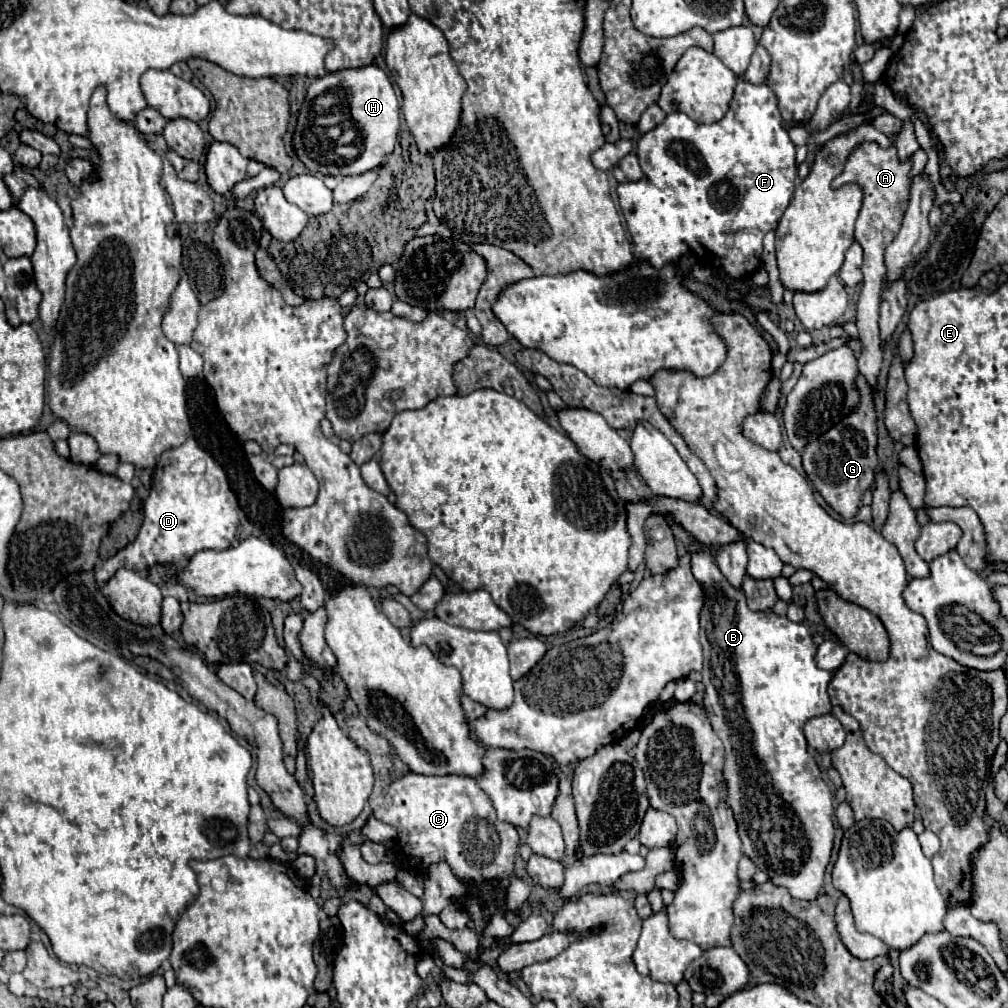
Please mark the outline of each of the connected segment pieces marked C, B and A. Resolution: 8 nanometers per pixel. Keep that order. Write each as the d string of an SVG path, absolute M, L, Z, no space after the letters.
M408 771L386 787L384 805L372 811L372 815L398 829L398 841L392 851L396 855L400 869L424 871L428 865L446 861L452 873L456 873L456 877L460 877L462 881L472 881L472 885L482 885L484 881L504 883L508 877L514 875L514 861L520 845L520 835L512 823L504 823L496 817L492 801L488 801L488 795L470 777L458 777L458 775L428 777Z
M710 551L692 555L692 573L708 593L700 613L704 649L702 681L706 685L704 709L726 749L724 779L728 781L728 803L738 823L742 851L770 875L772 883L786 887L792 897L816 899L822 891L824 871L832 853L834 795L824 783L816 761L808 755L802 727L810 717L830 713L832 705L826 689L832 673L816 667L816 645L808 629L774 611L750 611L744 593L728 583Z
M862 143L858 145L852 155L846 161L844 173L838 175L832 185L842 187L844 183L858 183L864 189L864 203L860 217L856 221L856 241L864 249L864 281L862 281L862 291L860 291L860 301L858 301L858 331L860 331L860 341L862 341L862 355L858 357L858 371L866 377L866 381L874 387L876 377L882 365L882 351L880 351L880 329L878 329L878 313L880 313L880 295L882 295L882 283L886 277L886 265L884 265L884 249L892 243L900 229L900 221L904 219L904 211L908 205L908 195L910 195L910 171L912 163L910 159L900 163L896 155L896 147L882 149L876 143Z

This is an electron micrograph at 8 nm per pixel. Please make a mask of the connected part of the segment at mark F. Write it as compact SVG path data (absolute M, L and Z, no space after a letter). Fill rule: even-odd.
M738 81L736 91L734 91L734 99L730 103L728 113L712 125L698 125L696 121L692 121L686 114L674 112L668 114L662 124L652 131L648 131L646 135L642 135L638 141L638 159L640 167L644 171L644 179L640 179L636 185L618 185L618 197L620 197L620 207L628 225L628 231L632 233L632 241L634 241L634 257L638 261L648 259L652 263L652 267L660 269L664 267L664 263L668 261L678 261L682 253L686 253L688 249L700 253L702 249L702 257L706 257L710 263L720 263L726 273L730 277L742 277L746 273L752 273L760 267L760 255L762 255L762 239L768 231L776 229L784 209L788 207L790 199L792 199L792 189L794 189L794 179L796 179L796 157L794 157L796 149L788 137L788 131L782 127L782 117L780 117L780 109L778 109L778 101L776 101L776 93L772 93L772 89L768 85L752 85L746 81Z

